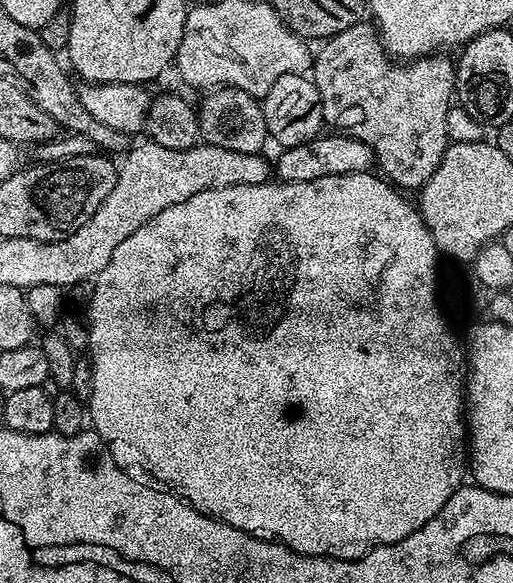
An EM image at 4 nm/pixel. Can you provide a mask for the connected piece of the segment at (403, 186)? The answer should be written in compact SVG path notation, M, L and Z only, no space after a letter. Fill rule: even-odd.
M361 20L354 23L350 28L346 28L342 32L338 32L333 38L327 39L323 43L324 46L314 54L314 61L310 67L310 77L312 83L318 88L318 96L322 100L322 112L324 113L324 126L331 128L337 134L345 134L354 140L362 140L372 150L375 165L380 166L379 173L383 175L387 181L401 191L412 192L419 191L420 187L426 184L426 180L430 180L430 176L434 176L434 168L438 168L438 164L442 160L442 156L446 152L446 148L450 145L448 133L446 132L446 112L448 107L453 105L454 91L456 88L456 68L453 59L440 58L444 56L421 56L408 61L393 60L386 53L383 42L380 41L380 31L376 29L371 21Z

